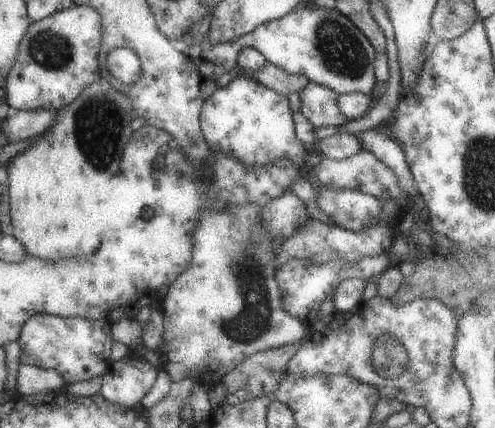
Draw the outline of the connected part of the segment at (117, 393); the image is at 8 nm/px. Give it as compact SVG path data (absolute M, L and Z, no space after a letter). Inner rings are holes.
M133 352L116 361L107 361L97 393L109 403L138 408L138 402L150 391L157 378L157 368Z

